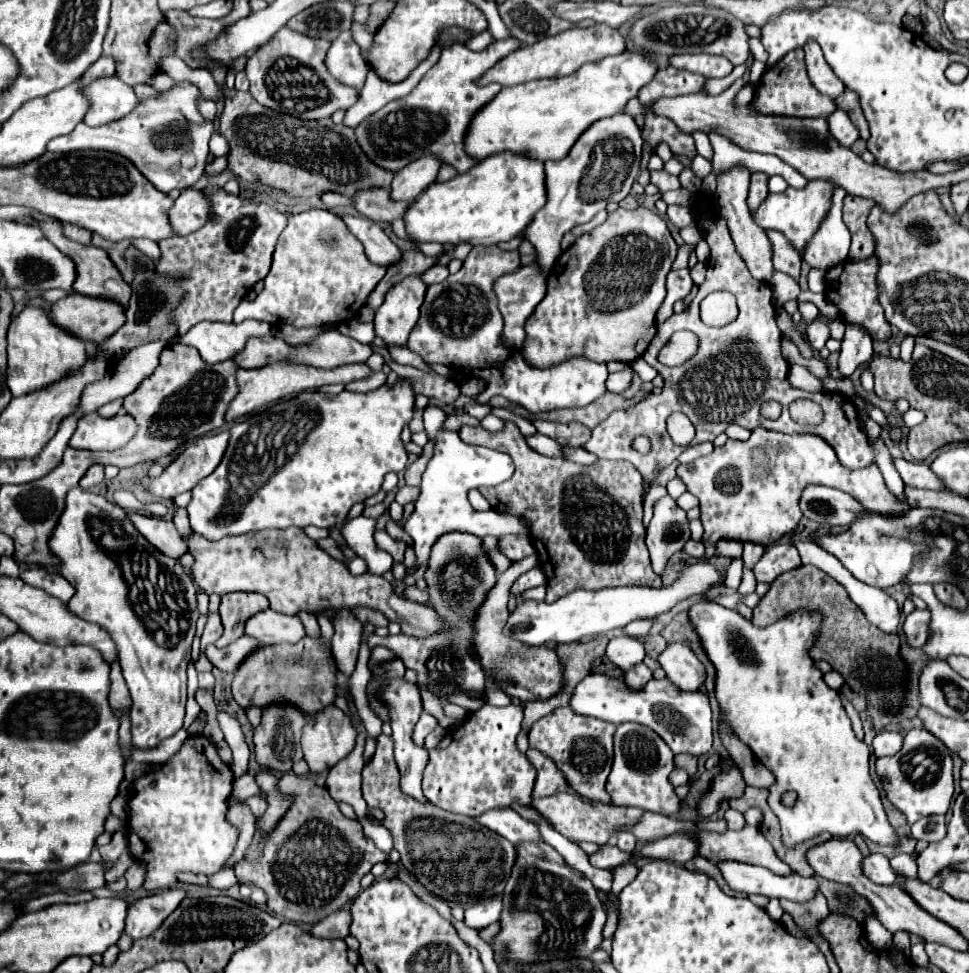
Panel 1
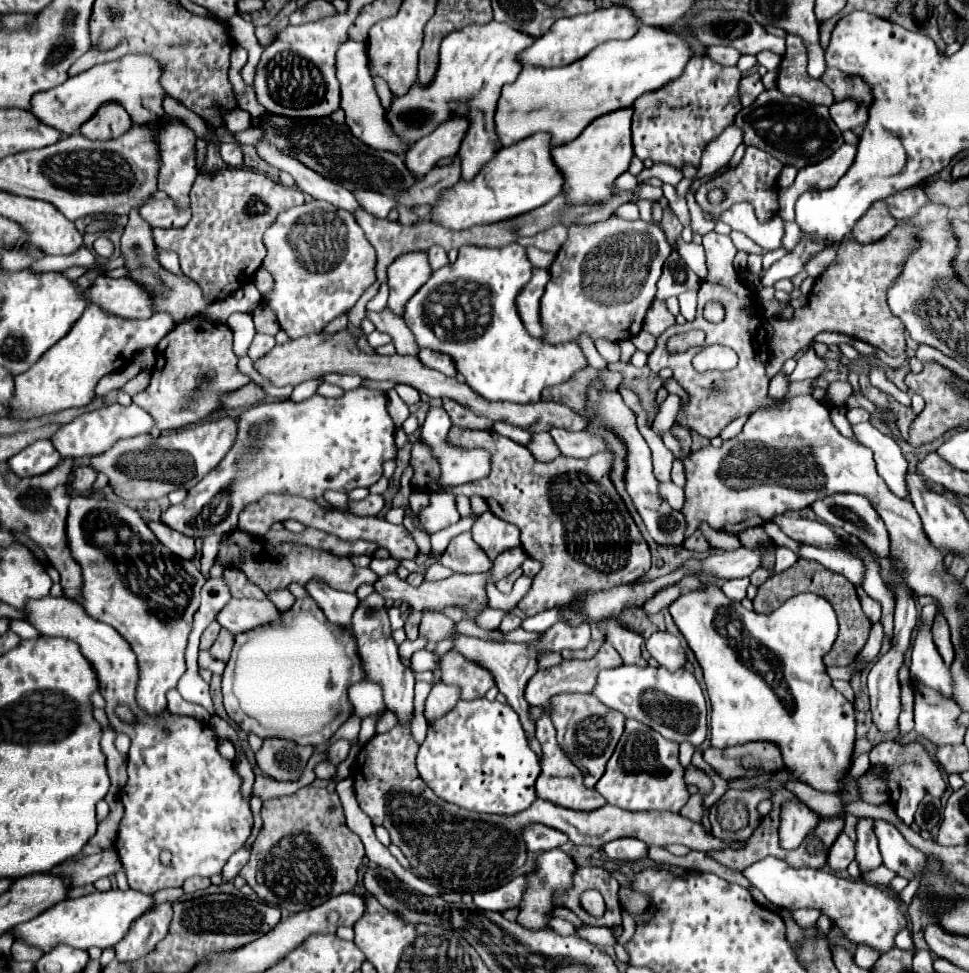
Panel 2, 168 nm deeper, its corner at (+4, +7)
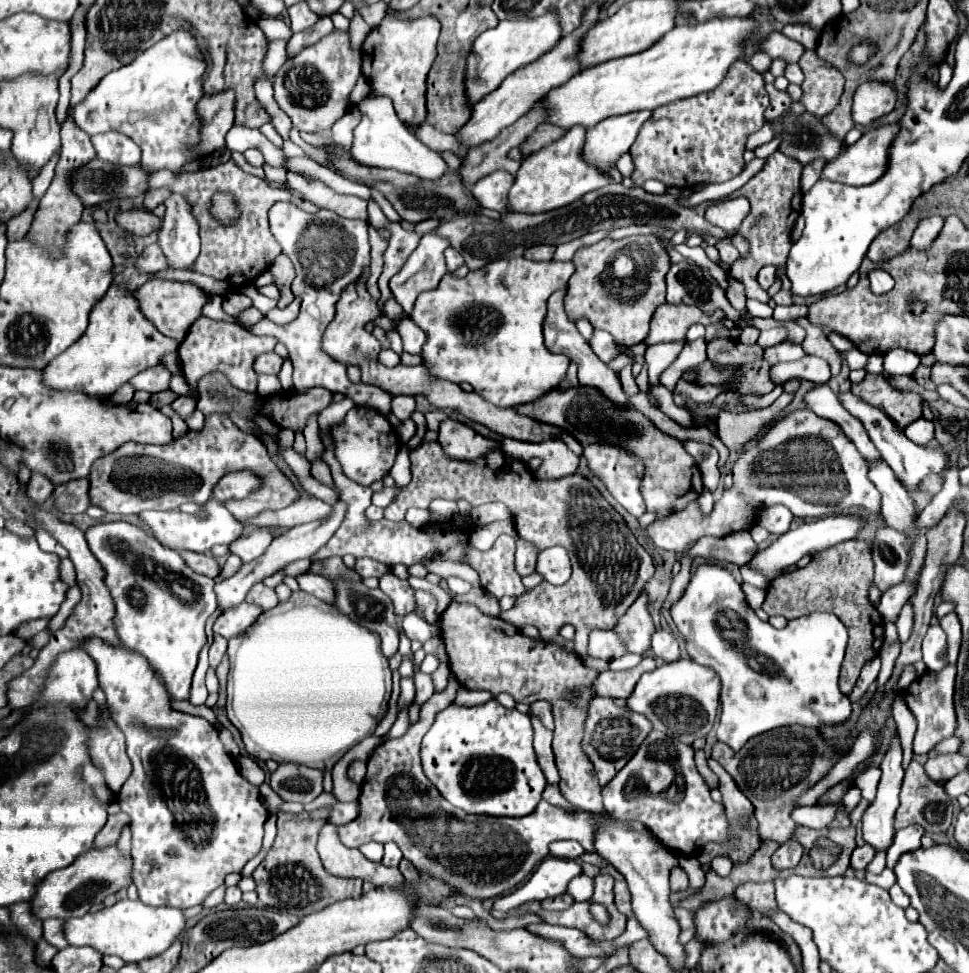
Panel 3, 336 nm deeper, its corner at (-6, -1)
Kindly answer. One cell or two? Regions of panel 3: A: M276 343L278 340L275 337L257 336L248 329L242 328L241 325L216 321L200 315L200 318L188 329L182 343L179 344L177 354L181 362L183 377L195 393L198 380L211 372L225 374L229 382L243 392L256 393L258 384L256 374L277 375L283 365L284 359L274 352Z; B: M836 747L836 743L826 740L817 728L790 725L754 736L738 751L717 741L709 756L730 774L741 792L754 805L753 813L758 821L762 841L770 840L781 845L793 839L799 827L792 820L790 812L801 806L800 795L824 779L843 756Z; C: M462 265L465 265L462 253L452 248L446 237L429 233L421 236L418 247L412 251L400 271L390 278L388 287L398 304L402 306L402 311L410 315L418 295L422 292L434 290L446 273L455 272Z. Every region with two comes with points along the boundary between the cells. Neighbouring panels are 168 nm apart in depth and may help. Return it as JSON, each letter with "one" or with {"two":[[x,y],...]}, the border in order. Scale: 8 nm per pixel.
{"A":{"two":[[273,351],[266,351],[255,359],[252,366],[257,372]]},"B":"one","C":{"two":[[450,247],[444,252],[446,269],[449,272]]}}

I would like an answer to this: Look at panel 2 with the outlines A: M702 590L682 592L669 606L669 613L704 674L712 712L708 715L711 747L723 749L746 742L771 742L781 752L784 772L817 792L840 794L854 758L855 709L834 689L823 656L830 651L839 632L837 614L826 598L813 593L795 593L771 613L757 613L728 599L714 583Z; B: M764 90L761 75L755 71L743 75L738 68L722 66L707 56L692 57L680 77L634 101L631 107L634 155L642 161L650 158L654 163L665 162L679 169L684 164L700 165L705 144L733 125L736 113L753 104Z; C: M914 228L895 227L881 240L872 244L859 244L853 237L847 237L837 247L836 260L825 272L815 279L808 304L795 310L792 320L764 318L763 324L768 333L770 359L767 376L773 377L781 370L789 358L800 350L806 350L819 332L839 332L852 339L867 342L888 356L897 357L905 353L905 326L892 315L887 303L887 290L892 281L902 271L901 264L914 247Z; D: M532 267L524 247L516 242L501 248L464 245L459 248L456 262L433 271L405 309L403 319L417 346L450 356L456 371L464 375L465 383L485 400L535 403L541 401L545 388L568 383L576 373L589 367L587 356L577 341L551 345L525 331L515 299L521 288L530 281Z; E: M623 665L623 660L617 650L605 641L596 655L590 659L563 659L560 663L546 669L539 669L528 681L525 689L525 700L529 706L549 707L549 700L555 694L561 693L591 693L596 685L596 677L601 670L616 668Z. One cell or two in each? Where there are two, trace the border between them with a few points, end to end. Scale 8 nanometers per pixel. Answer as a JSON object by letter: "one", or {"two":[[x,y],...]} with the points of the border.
{"A":"one","B":{"two":[[743,75],[738,82],[738,97],[743,106]]},"C":"one","D":"one","E":"one"}

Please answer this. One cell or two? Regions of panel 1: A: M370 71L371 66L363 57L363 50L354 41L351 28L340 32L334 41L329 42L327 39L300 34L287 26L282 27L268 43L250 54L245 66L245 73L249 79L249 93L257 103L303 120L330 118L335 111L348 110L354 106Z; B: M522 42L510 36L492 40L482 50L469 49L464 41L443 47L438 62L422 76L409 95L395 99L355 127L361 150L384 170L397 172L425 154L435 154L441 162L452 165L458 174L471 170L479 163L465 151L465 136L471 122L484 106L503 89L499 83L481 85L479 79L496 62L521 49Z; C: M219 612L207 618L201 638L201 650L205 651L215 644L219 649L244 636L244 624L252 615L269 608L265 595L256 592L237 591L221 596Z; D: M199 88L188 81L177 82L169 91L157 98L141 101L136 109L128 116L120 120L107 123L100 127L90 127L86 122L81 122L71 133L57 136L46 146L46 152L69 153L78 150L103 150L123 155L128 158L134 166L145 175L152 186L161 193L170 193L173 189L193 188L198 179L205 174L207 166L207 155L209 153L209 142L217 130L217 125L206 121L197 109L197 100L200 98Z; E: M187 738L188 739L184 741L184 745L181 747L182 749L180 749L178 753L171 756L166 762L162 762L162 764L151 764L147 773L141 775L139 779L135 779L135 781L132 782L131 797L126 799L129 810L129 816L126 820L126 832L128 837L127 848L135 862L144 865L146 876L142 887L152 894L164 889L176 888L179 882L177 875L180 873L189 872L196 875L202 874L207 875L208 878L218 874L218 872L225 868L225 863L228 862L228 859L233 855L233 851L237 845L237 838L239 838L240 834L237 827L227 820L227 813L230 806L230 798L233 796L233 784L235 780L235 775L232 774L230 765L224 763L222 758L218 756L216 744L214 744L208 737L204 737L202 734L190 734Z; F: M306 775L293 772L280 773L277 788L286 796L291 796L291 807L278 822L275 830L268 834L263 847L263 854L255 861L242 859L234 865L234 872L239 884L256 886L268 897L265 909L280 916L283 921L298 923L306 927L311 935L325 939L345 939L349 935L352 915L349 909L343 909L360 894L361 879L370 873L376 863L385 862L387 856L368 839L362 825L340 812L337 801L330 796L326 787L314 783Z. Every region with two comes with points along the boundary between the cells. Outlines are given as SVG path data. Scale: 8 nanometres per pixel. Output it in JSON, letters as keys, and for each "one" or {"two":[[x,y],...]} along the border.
{"A":{"two":[[331,42],[324,56],[325,67],[337,80],[350,86],[358,94]]},"B":"one","C":{"two":[[219,612],[222,634],[215,641],[215,644]]},"D":"one","E":"one","F":{"two":[[342,908],[324,916],[307,928]]}}

